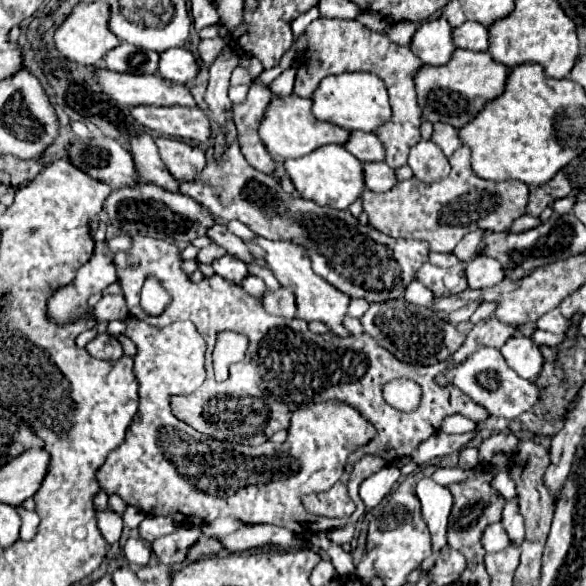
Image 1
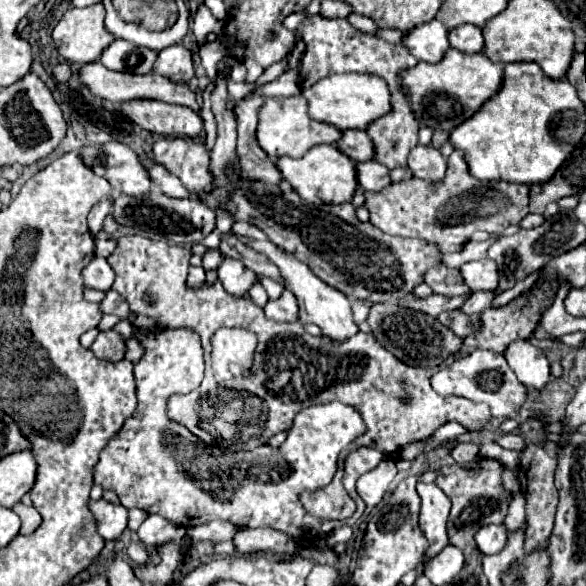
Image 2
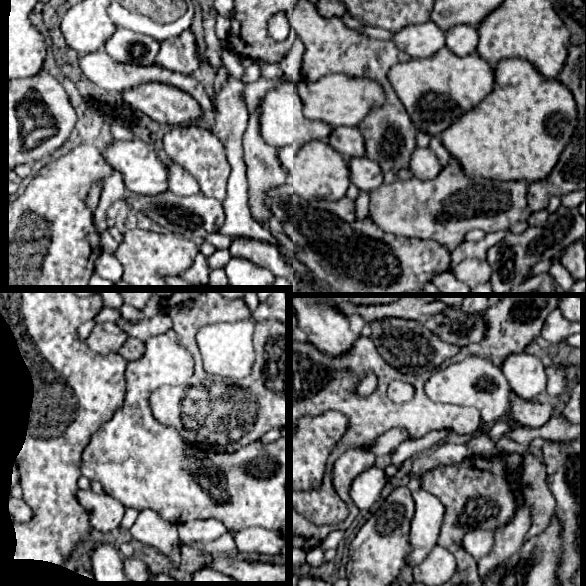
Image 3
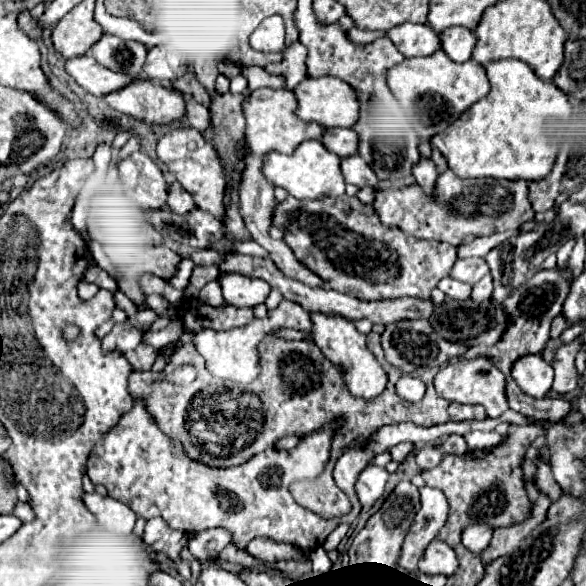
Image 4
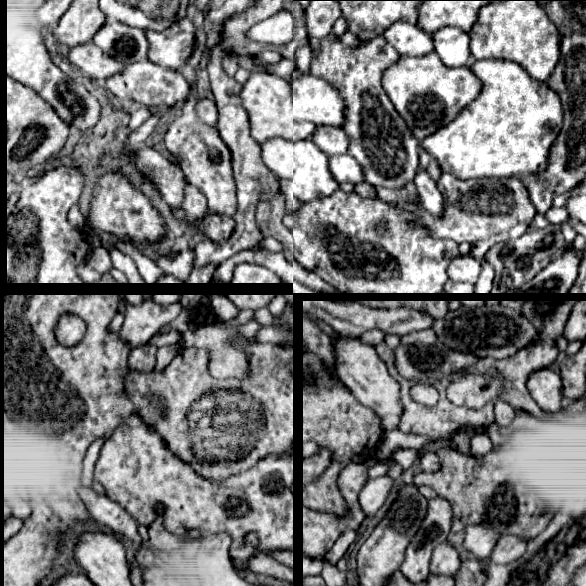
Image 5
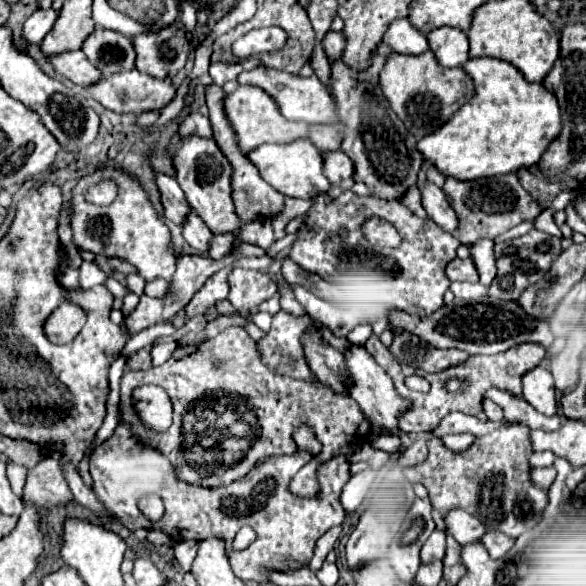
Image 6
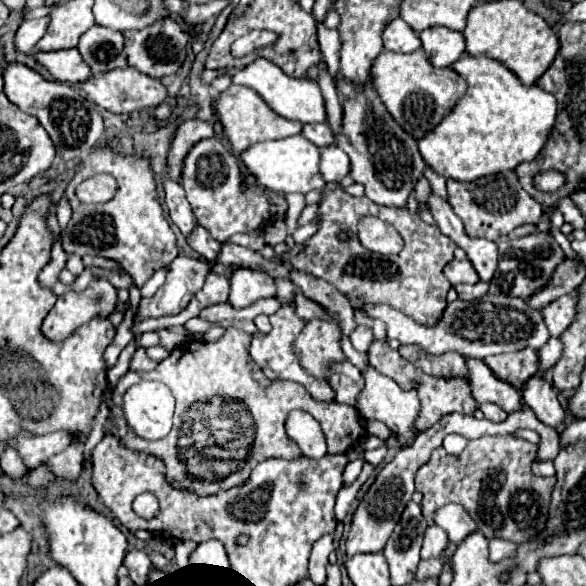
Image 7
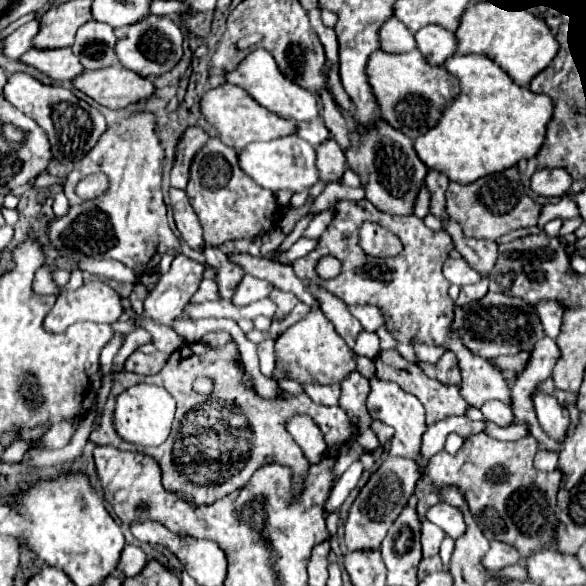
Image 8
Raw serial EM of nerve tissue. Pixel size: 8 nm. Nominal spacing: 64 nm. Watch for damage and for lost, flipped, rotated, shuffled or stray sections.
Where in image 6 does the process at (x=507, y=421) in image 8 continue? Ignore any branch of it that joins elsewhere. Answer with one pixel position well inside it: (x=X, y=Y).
(x=491, y=409)

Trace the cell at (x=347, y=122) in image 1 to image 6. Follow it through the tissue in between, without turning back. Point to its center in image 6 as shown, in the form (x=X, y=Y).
(x=302, y=99)

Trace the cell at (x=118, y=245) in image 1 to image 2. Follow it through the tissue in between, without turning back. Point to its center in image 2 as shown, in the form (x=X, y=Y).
(x=103, y=249)

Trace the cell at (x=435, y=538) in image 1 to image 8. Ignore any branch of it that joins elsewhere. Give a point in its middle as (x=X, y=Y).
(x=401, y=551)

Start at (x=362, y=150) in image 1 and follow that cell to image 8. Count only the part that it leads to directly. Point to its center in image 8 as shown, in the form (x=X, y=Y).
(x=314, y=132)

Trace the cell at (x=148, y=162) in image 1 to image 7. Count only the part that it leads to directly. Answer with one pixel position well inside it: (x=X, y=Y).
(x=202, y=243)

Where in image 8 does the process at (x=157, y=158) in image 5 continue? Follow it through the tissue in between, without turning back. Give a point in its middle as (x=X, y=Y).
(x=188, y=225)

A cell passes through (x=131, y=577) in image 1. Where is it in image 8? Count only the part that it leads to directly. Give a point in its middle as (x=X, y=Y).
(x=61, y=519)

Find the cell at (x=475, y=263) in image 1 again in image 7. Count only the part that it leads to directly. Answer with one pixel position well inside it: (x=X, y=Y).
(x=459, y=272)

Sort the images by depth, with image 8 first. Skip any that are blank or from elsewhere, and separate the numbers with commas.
8, 7, 6, 5, 4, 3, 2, 1

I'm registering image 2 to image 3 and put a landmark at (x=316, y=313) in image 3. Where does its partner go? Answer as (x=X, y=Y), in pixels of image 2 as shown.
(x=322, y=309)

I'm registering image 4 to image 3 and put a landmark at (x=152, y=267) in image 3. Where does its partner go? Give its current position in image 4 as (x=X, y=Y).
(x=144, y=275)

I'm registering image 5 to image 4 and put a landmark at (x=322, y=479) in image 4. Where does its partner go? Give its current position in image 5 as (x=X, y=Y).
(x=332, y=487)

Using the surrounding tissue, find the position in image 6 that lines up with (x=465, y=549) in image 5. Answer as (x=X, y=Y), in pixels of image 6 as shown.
(x=455, y=541)

